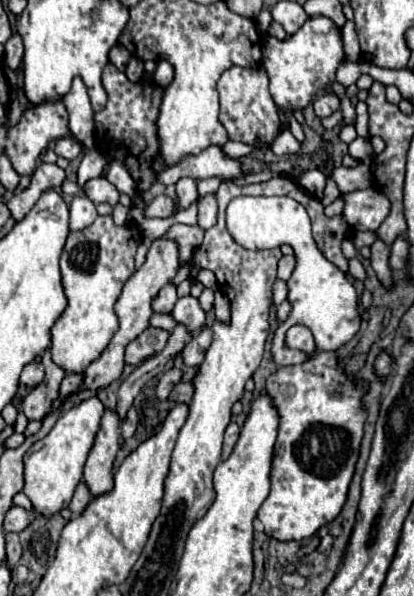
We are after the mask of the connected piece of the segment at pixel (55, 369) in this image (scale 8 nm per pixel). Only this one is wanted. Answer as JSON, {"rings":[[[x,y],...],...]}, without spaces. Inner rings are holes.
{"rings":[[[49,349],[43,353],[41,361],[45,365],[45,379],[21,403],[21,411],[27,419],[43,419],[43,415],[51,411],[51,403],[59,397],[59,383],[65,377],[65,371],[53,363]]]}

